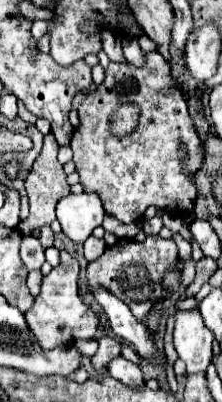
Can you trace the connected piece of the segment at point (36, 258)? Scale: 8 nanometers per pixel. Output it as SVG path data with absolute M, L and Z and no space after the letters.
M30 235L24 237L24 241L22 241L20 257L22 257L22 261L24 261L28 271L34 271L34 269L38 271L42 267L42 263L46 261L44 259L44 249L42 249L40 241L36 237L30 237Z

